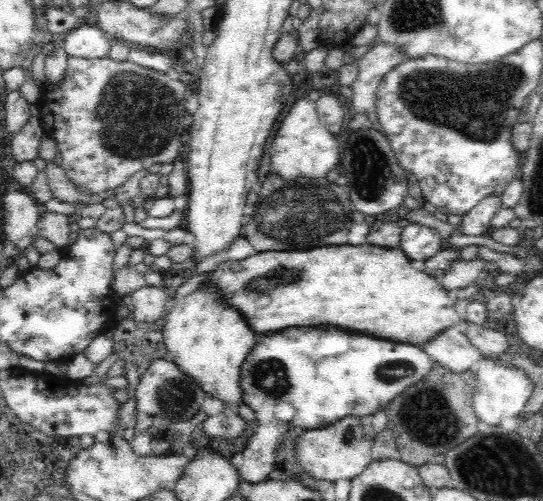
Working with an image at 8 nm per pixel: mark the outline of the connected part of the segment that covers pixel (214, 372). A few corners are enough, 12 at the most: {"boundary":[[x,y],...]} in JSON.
{"boundary":[[206,280],[169,310],[173,364],[242,404],[257,334]]}

